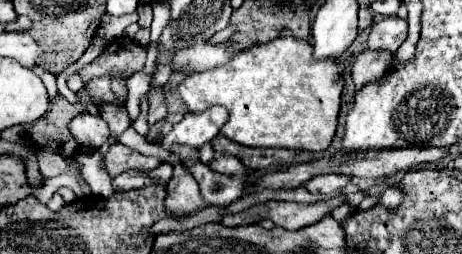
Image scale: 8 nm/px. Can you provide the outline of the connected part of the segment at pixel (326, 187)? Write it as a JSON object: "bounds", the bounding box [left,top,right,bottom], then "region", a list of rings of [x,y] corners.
{"bounds":[304,173,350,195],"region":[[[328,173],[328,175],[312,177],[304,187],[314,195],[340,195],[342,189],[348,183],[350,183],[348,177],[342,177],[342,175],[336,175],[336,173]]]}

